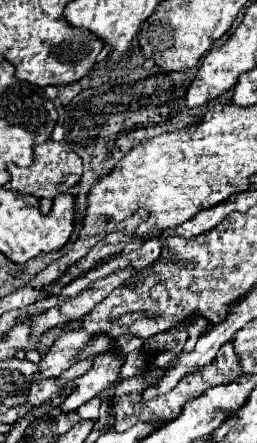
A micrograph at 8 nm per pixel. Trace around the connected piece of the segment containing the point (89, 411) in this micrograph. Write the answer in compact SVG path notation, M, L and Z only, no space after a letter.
M93 398L93 400L89 400L87 404L83 404L81 408L77 408L77 414L79 414L79 418L83 420L93 420L93 422L97 422L99 420L99 404L101 404L101 400L99 398Z

